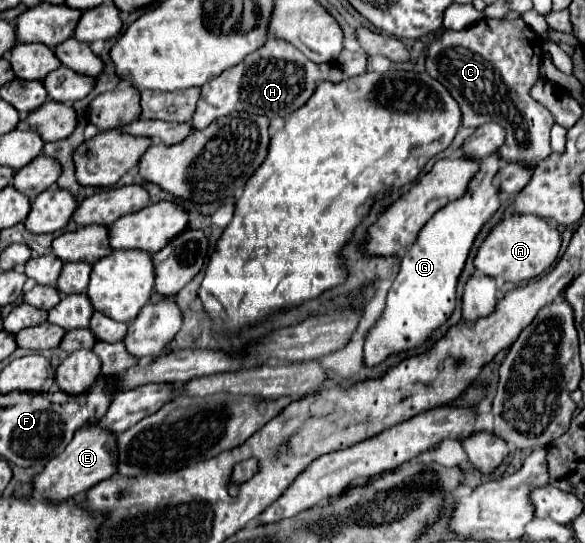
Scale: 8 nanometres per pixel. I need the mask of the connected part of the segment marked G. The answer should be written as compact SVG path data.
M496 153L482 159L480 171L472 179L466 195L442 207L424 225L424 229L418 235L418 243L414 243L412 249L402 257L400 273L388 291L382 317L368 331L364 341L364 363L368 367L380 365L386 357L394 353L418 349L452 315L456 307L458 277L464 271L472 243L500 207L500 191L496 191L494 183L494 175L500 169L500 165L504 163L500 163L500 157Z

